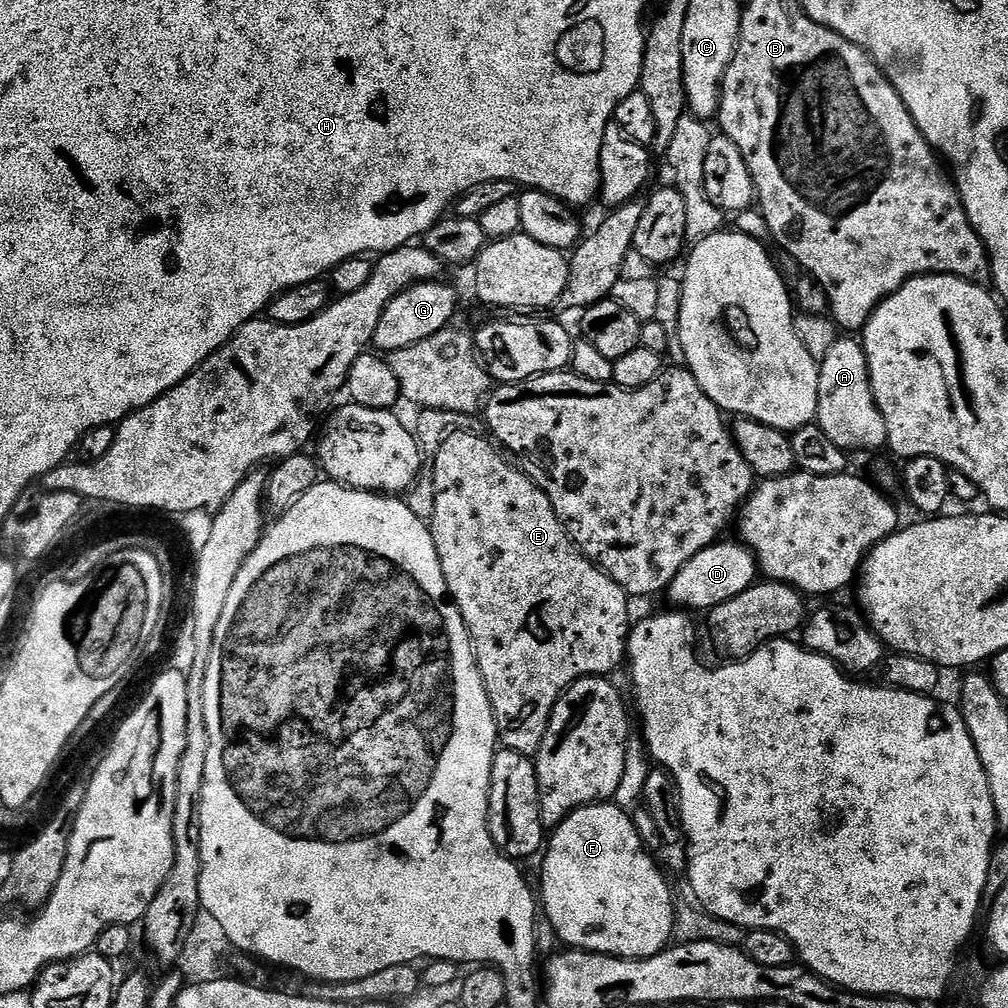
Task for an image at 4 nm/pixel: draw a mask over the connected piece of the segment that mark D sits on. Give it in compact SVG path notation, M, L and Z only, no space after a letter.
M717 542L711 544L708 548L703 548L670 582L666 589L666 596L673 600L675 607L680 610L693 610L697 608L701 614L707 613L714 606L722 602L730 602L730 598L742 594L751 584L757 583L758 569L756 566L756 556L745 544L733 542L733 544L724 544Z

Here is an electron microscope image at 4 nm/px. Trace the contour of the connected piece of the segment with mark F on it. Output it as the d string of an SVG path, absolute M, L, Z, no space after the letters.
M616 802L587 804L584 808L571 812L551 833L543 856L544 869L540 872L538 896L542 901L543 915L550 922L550 926L554 926L556 939L561 945L582 952L601 952L604 956L621 956L623 960L641 960L642 958L650 958L654 954L663 952L665 948L673 943L676 930L676 905L674 903L674 895L672 896L671 890L668 889L668 880L660 873L659 866L652 861L653 853L644 847L642 838L638 838L638 830L634 826L631 815L627 811L624 813L616 805Z

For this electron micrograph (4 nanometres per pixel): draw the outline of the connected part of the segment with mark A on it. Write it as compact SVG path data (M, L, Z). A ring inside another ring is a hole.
M850 336L838 338L819 365L817 427L823 430L830 442L845 452L883 449L888 442L886 420L873 398L869 363L866 362L863 345Z

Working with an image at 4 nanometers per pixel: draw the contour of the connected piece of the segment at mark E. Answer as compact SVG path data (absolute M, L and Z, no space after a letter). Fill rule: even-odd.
M455 432L444 440L444 445L436 451L430 479L434 493L434 518L430 521L434 546L438 550L438 558L442 566L442 574L446 578L448 594L457 610L462 614L468 637L472 639L472 649L476 655L476 665L482 674L482 682L486 686L486 694L490 698L492 713L496 719L496 730L501 745L524 756L535 757L536 751L542 746L542 738L548 729L550 714L567 688L583 680L585 676L611 677L616 667L625 663L628 655L628 603L630 597L591 560L581 554L580 549L572 543L564 524L558 518L550 498L539 483L535 484L524 472L511 468L498 451L495 443L489 442L484 436L475 436L472 432Z

